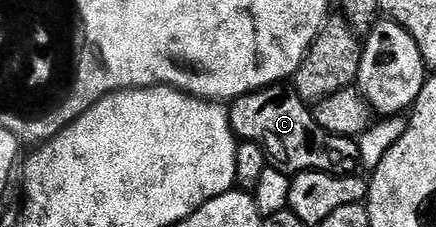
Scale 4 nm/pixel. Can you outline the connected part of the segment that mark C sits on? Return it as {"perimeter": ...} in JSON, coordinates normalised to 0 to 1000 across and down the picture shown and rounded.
{"perimeter":[[[656,379],[601,388],[550,423],[525,463],[528,551],[548,621],[592,630],[622,687],[626,736],[658,767],[750,758],[764,775],[800,775],[826,740],[819,612],[773,599],[725,537],[704,445]]]}

